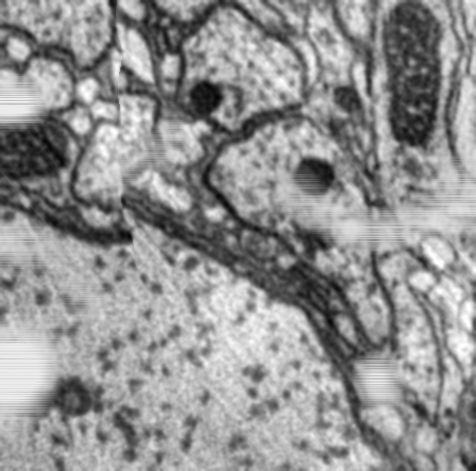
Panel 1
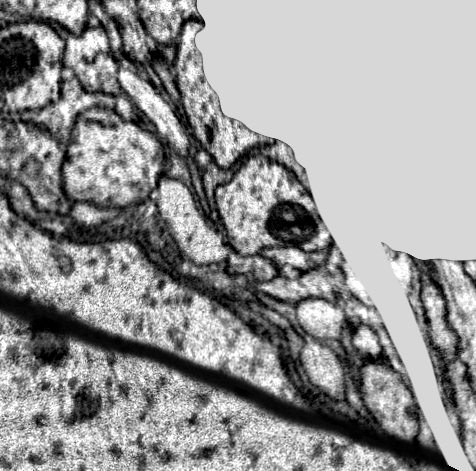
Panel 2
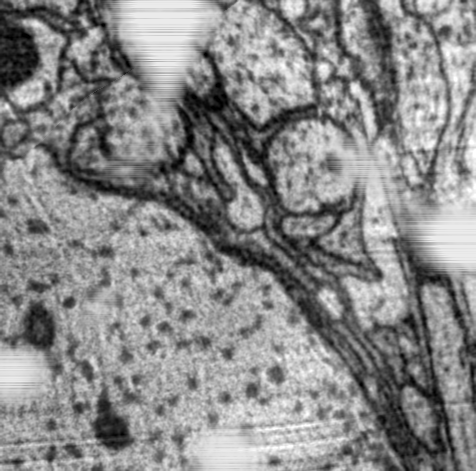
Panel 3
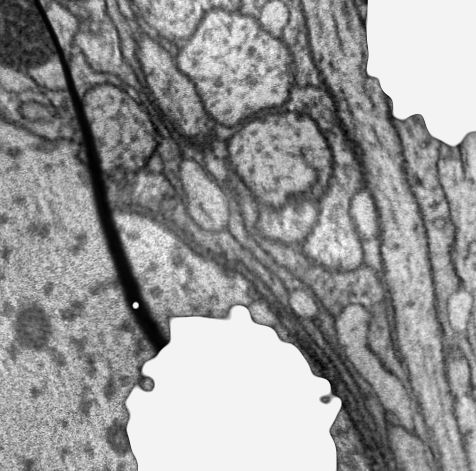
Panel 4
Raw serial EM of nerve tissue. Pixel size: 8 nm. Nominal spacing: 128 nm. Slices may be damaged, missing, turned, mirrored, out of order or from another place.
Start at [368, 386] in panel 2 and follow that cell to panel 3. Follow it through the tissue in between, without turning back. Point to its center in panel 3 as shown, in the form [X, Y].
[421, 419]

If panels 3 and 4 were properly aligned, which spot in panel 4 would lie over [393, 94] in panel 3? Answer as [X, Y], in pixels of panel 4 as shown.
[373, 99]

